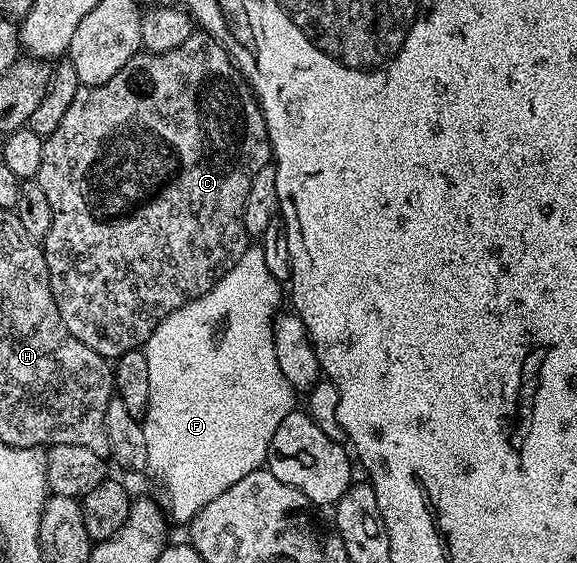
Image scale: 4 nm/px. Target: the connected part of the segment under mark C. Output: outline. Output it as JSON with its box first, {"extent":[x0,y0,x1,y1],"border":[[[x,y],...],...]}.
{"extent":[35,30,270,358],"border":[[[194,30],[182,45],[175,46],[174,49],[166,52],[142,50],[129,59],[127,66],[123,66],[123,70],[119,70],[119,74],[115,74],[115,78],[111,78],[99,86],[81,87],[71,101],[71,107],[67,110],[67,115],[63,117],[63,122],[59,122],[58,128],[51,135],[44,137],[44,142],[43,162],[39,162],[39,170],[35,179],[39,182],[39,186],[43,186],[43,194],[47,194],[47,202],[51,202],[51,214],[53,215],[51,230],[47,230],[43,241],[51,294],[55,298],[55,306],[59,306],[59,314],[61,315],[63,326],[67,326],[67,330],[71,330],[71,334],[75,334],[75,338],[79,338],[79,342],[83,342],[83,346],[91,346],[91,350],[95,350],[95,354],[106,358],[116,358],[140,349],[145,341],[148,340],[149,335],[157,329],[159,322],[163,318],[167,318],[172,312],[182,308],[184,304],[189,304],[192,300],[197,300],[200,296],[212,290],[232,270],[235,262],[245,252],[245,249],[250,247],[251,238],[247,235],[243,226],[243,206],[247,202],[247,190],[251,190],[251,178],[255,178],[255,174],[259,174],[259,170],[270,163],[269,135],[267,134],[265,119],[261,113],[260,106],[257,104],[257,98],[254,96],[252,88],[249,87],[244,75],[239,71],[234,57],[226,52],[225,47],[214,40],[210,33],[204,30]]]}

